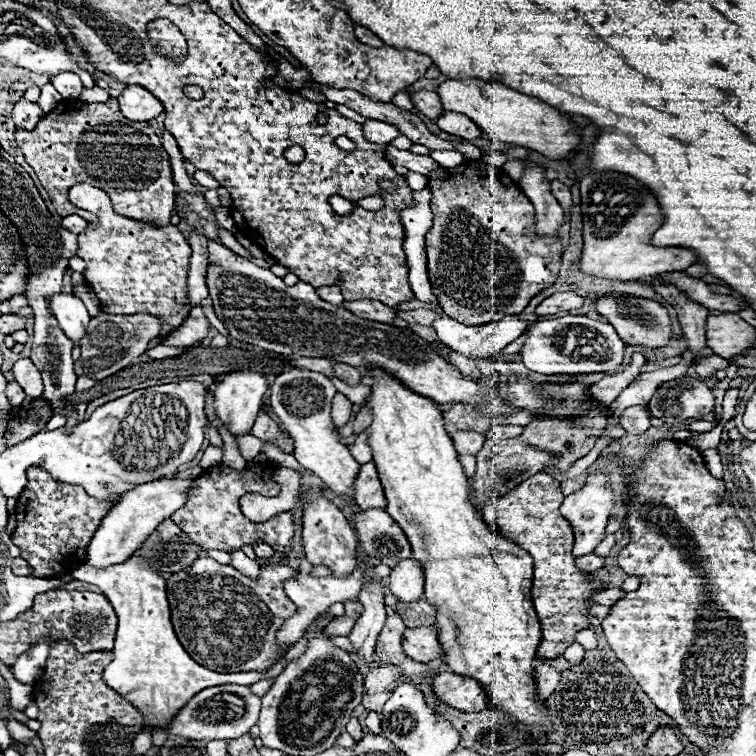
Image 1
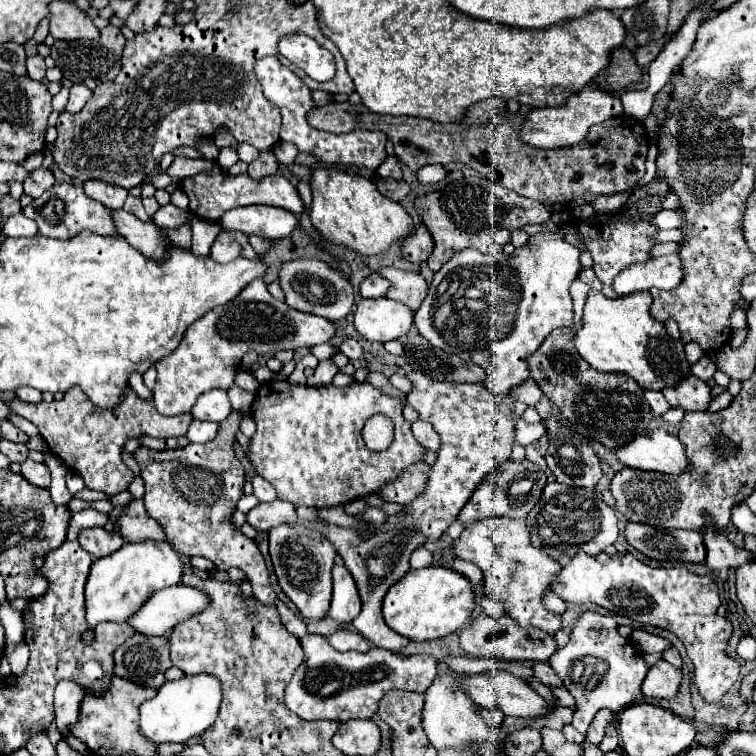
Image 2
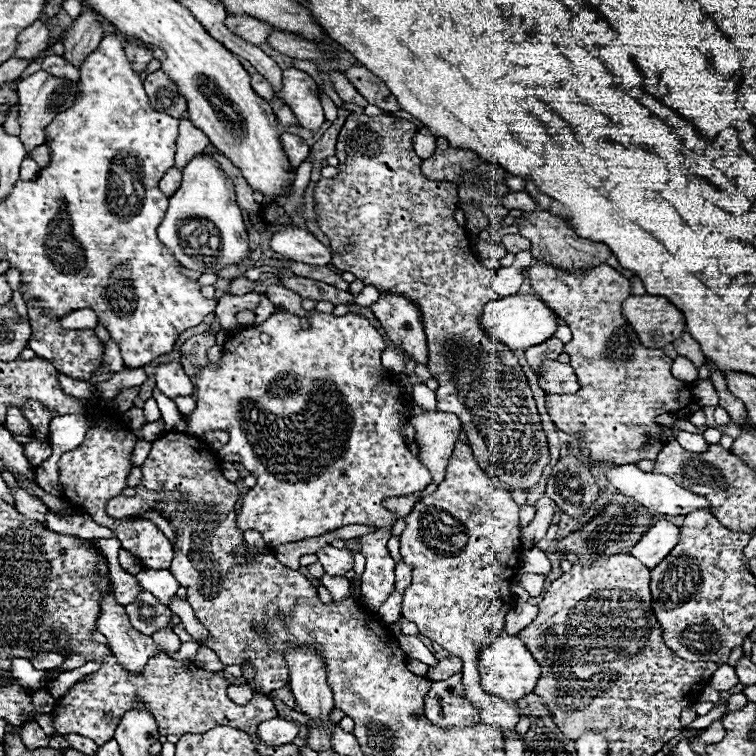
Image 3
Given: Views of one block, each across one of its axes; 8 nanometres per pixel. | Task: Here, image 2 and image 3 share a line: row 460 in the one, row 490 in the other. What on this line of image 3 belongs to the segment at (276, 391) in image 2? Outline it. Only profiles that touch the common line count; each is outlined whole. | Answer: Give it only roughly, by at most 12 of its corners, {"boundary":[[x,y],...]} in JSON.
{"boundary":[[358,314],[232,332],[188,432],[226,430],[266,546],[348,524],[394,590],[388,496],[432,480]]}

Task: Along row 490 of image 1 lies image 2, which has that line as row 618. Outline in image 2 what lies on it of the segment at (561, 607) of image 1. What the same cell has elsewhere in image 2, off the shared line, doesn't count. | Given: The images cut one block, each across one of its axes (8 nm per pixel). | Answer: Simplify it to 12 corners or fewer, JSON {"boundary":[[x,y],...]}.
{"boundary":[[486,518],[454,540],[506,616],[554,636],[542,604],[560,564],[524,520]]}

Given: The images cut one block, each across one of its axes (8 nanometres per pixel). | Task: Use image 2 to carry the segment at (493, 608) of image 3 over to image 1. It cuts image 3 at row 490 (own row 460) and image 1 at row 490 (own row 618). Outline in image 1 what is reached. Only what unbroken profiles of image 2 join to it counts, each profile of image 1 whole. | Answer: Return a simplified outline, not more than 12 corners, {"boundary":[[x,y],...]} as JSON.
{"boundary":[[374,462],[360,468],[354,500],[360,510],[386,508]]}

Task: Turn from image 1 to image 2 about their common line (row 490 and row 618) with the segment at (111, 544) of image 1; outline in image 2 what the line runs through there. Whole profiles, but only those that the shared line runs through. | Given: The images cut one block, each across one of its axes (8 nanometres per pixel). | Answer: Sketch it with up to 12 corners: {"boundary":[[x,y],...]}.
{"boundary":[[176,584],[154,592],[128,618],[146,636],[164,636],[202,612],[208,596]]}

